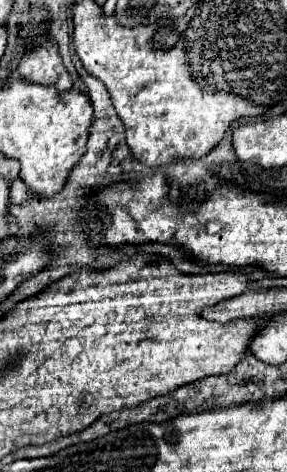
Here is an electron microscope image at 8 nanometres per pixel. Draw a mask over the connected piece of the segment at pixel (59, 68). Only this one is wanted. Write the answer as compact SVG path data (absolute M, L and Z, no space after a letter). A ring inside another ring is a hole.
M48 39L40 49L26 53L18 65L18 71L24 79L52 85L58 91L68 91L72 87L72 75L64 67L64 61L58 53L58 43L54 39Z

